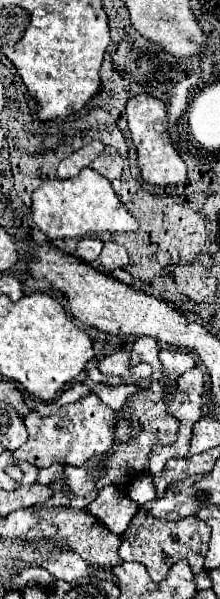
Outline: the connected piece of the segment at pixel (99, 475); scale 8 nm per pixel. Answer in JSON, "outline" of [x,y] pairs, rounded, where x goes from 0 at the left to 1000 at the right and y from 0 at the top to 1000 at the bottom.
{"outline":[[[650,561],[609,571],[609,584],[591,591],[591,611],[618,611],[636,606],[682,608],[691,628],[682,628],[673,648],[582,661],[582,668],[564,674],[573,694],[555,694],[555,701],[536,701],[536,715],[518,715],[518,728],[536,728],[536,741],[518,741],[518,748],[482,761],[436,761],[436,768],[409,768],[382,778],[355,778],[355,781],[345,778],[291,778],[300,818],[282,821],[282,795],[264,795],[264,801],[245,801],[227,808],[245,815],[245,828],[227,828],[227,835],[209,835],[209,841],[164,841],[155,848],[182,848],[182,845],[391,848],[400,838],[418,838],[473,811],[564,808],[609,791],[655,788],[655,781],[673,775],[673,755],[691,751],[691,745],[709,738],[736,741],[736,738],[782,738],[800,731],[809,701],[755,688],[755,674],[736,668],[709,671],[709,634],[736,634],[736,624],[727,624],[736,608],[718,601],[718,588],[727,588],[727,581],[718,581],[718,571],[700,564]]]}

